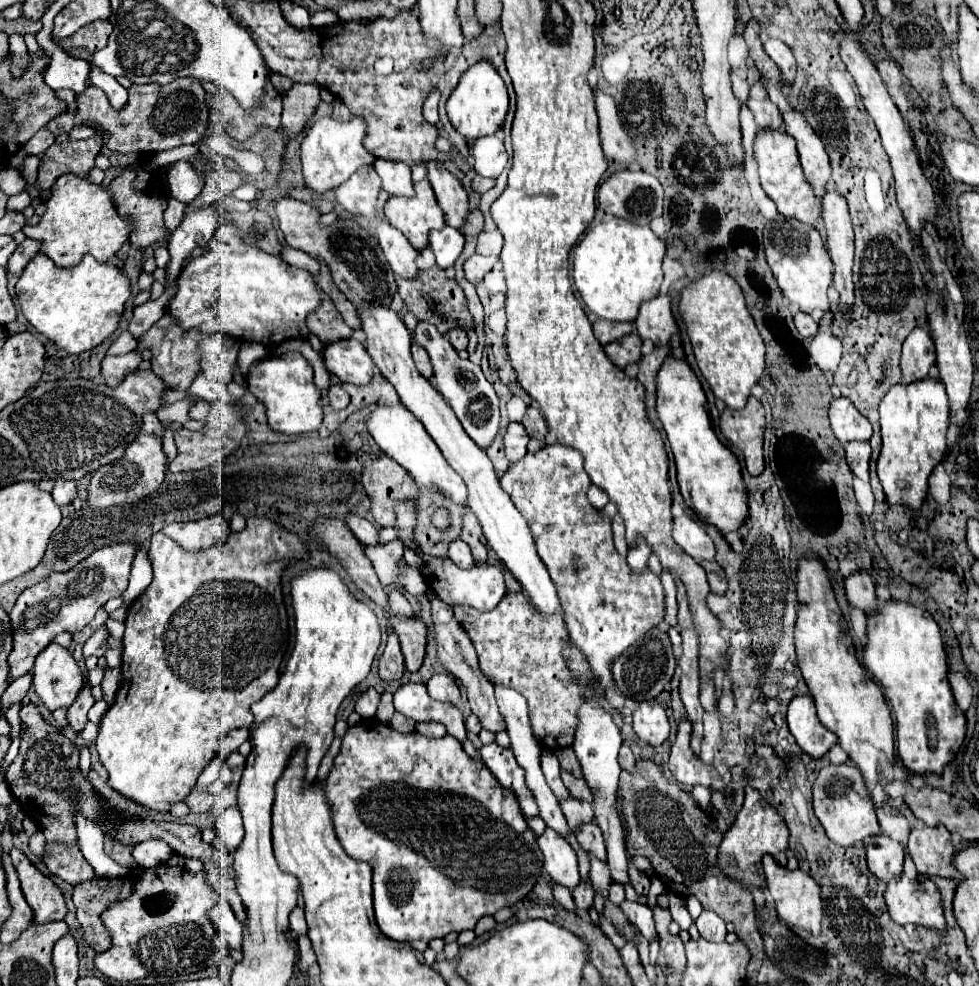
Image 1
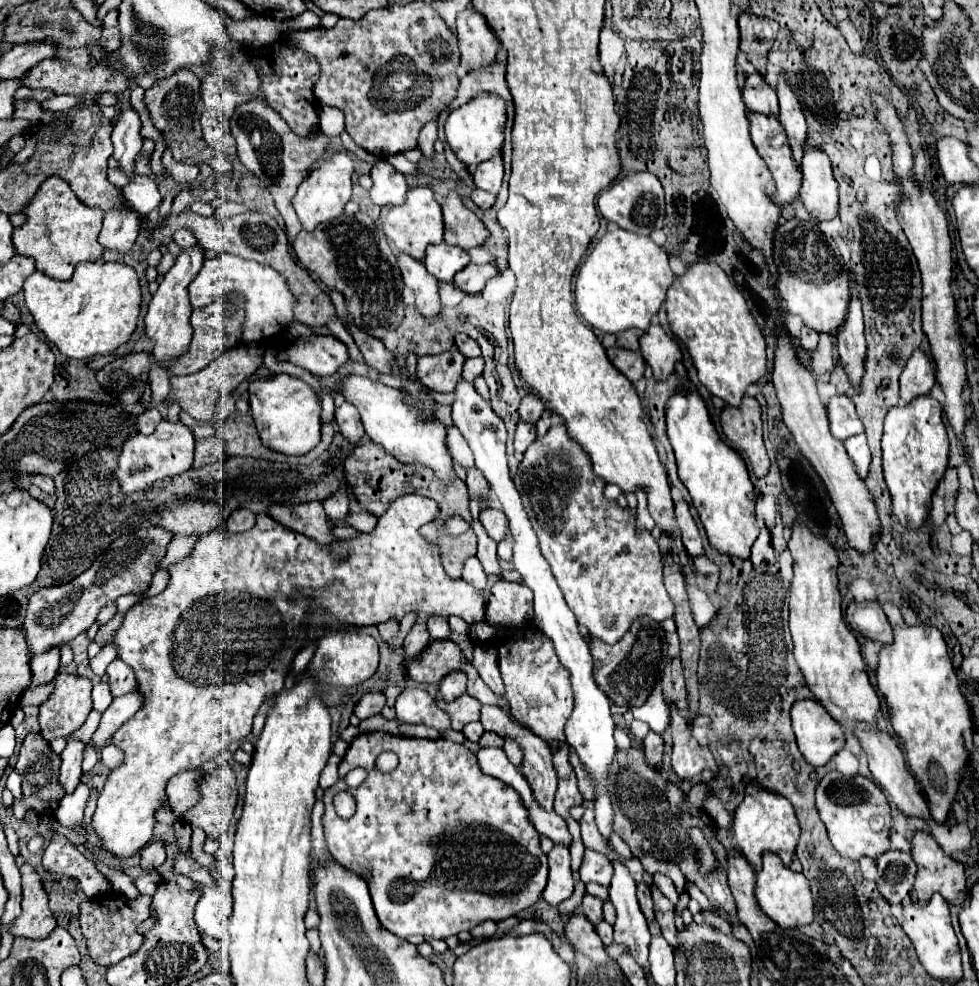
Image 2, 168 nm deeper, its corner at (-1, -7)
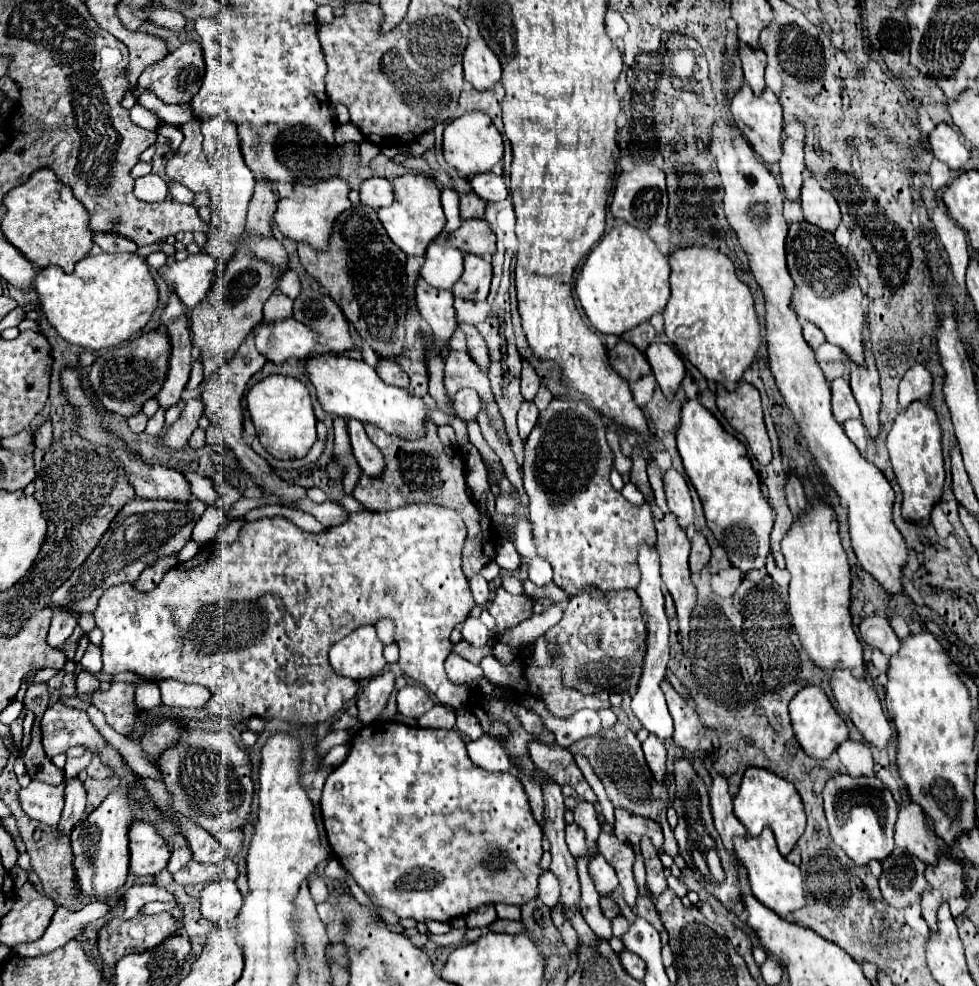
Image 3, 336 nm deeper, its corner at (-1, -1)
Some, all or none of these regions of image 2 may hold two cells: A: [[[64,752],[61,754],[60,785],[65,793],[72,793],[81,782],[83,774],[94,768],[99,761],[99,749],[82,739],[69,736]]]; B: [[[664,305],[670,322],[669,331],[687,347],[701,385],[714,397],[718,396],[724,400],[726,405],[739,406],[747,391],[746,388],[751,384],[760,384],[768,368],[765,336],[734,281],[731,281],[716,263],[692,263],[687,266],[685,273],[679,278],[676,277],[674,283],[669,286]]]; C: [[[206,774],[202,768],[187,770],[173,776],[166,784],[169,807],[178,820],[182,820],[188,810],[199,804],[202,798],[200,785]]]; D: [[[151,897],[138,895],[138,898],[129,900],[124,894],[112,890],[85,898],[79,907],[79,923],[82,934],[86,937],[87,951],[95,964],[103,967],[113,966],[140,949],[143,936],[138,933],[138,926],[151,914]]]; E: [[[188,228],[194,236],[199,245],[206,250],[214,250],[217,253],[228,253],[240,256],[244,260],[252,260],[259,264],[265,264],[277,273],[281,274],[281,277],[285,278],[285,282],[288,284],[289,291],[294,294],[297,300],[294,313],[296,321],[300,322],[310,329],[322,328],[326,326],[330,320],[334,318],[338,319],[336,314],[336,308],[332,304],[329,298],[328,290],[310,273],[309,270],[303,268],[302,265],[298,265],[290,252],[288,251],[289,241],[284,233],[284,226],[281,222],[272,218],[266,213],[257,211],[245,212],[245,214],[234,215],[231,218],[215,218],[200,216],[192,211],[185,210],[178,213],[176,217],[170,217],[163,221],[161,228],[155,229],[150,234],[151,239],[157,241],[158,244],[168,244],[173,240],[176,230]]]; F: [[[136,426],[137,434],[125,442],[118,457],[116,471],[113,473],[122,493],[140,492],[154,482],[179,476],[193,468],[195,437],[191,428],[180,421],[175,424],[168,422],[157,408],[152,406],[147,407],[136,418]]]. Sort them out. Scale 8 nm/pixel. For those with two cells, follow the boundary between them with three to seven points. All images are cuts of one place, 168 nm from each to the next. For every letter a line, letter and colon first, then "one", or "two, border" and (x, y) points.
A: two, border (88, 744), (81, 758), (82, 774)
B: one
C: one
D: one
E: one
F: two, border (163, 417), (149, 434), (137, 433)

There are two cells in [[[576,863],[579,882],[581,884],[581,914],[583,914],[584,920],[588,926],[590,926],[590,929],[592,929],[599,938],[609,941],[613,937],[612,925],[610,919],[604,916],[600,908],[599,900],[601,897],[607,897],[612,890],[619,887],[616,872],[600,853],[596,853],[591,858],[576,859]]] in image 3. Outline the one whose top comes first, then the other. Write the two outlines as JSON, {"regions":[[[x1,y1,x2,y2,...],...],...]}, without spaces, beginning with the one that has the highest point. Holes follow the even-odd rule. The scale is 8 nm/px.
{"regions":[[[596,853,589,858,588,874,590,874,590,879,601,897,607,897,612,890,619,887,618,877,614,868,608,864,600,853]],[[589,858,576,859,576,863,581,884,581,914,599,938,609,941,613,937,612,925,600,908,601,895,596,891,588,874]]]}

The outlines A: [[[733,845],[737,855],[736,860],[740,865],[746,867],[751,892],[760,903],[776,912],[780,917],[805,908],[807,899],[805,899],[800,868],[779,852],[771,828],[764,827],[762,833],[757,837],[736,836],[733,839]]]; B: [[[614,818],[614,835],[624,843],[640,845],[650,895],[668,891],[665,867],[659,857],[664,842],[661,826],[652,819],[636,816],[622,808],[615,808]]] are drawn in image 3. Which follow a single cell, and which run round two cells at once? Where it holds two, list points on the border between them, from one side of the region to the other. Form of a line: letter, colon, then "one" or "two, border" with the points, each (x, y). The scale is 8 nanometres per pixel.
A: one
B: two, border (639, 844), (639, 840), (646, 836), (660, 852)

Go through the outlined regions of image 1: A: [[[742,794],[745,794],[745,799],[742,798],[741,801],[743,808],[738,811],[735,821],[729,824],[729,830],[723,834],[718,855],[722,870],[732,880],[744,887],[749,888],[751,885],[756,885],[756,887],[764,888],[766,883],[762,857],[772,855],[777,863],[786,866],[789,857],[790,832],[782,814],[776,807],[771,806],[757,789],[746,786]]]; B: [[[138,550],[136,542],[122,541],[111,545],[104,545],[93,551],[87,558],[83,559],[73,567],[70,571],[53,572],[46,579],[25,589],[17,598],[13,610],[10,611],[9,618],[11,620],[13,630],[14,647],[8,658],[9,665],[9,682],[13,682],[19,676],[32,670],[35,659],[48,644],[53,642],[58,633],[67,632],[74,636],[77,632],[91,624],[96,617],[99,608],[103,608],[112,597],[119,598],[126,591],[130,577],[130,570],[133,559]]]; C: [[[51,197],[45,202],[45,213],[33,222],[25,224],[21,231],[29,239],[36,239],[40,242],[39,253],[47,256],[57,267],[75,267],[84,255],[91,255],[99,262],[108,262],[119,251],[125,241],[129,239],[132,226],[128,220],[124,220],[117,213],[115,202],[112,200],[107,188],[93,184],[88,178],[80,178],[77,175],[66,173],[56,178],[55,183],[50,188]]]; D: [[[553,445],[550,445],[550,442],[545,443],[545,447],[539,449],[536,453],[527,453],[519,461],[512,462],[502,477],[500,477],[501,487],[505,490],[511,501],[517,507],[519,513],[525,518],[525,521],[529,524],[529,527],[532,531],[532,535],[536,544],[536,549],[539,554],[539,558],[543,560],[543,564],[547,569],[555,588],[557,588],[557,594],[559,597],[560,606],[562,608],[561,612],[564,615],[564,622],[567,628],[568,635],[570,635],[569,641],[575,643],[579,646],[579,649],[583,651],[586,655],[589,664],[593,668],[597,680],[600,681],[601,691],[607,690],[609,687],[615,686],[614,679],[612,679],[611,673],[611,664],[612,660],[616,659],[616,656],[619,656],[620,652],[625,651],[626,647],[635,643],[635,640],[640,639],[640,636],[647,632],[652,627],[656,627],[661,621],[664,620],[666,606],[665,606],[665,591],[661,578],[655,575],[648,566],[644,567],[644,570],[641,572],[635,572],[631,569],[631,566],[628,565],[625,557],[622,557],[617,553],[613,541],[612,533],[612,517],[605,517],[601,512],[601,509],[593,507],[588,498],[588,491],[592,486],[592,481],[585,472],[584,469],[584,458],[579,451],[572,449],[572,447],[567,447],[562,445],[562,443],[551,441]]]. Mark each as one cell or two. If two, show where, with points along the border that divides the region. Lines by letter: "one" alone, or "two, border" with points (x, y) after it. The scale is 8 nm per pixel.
A: one
B: one
C: one
D: one

